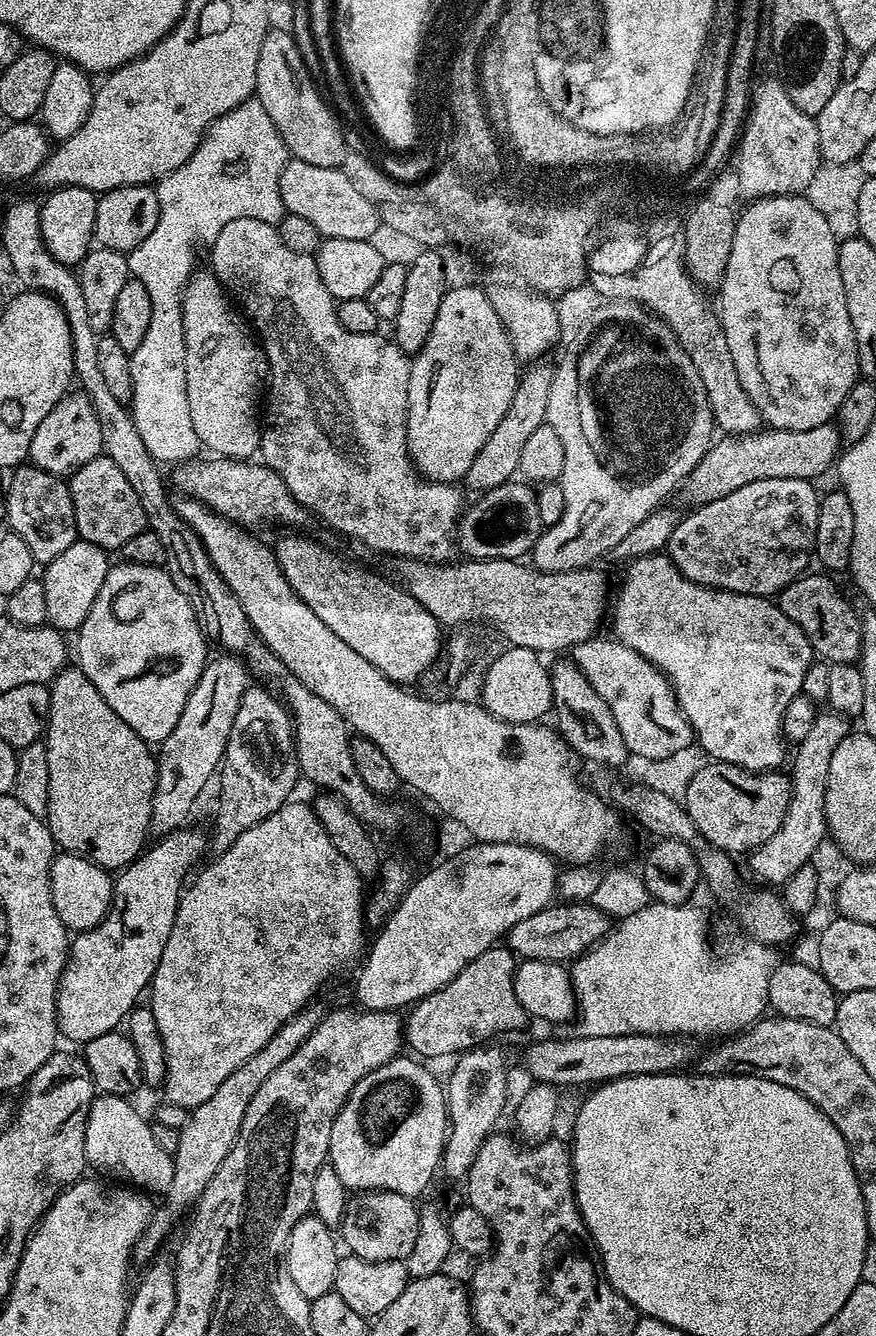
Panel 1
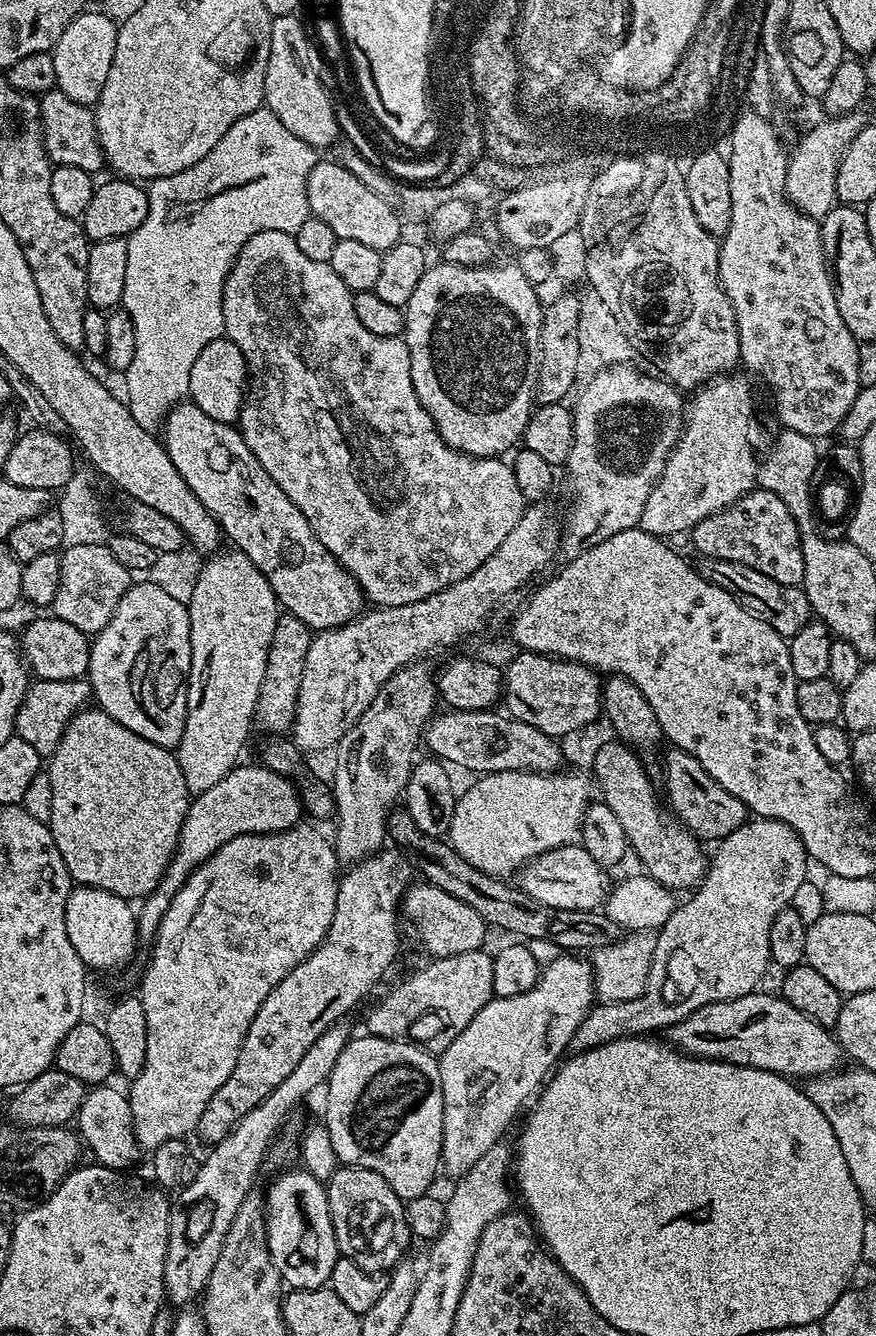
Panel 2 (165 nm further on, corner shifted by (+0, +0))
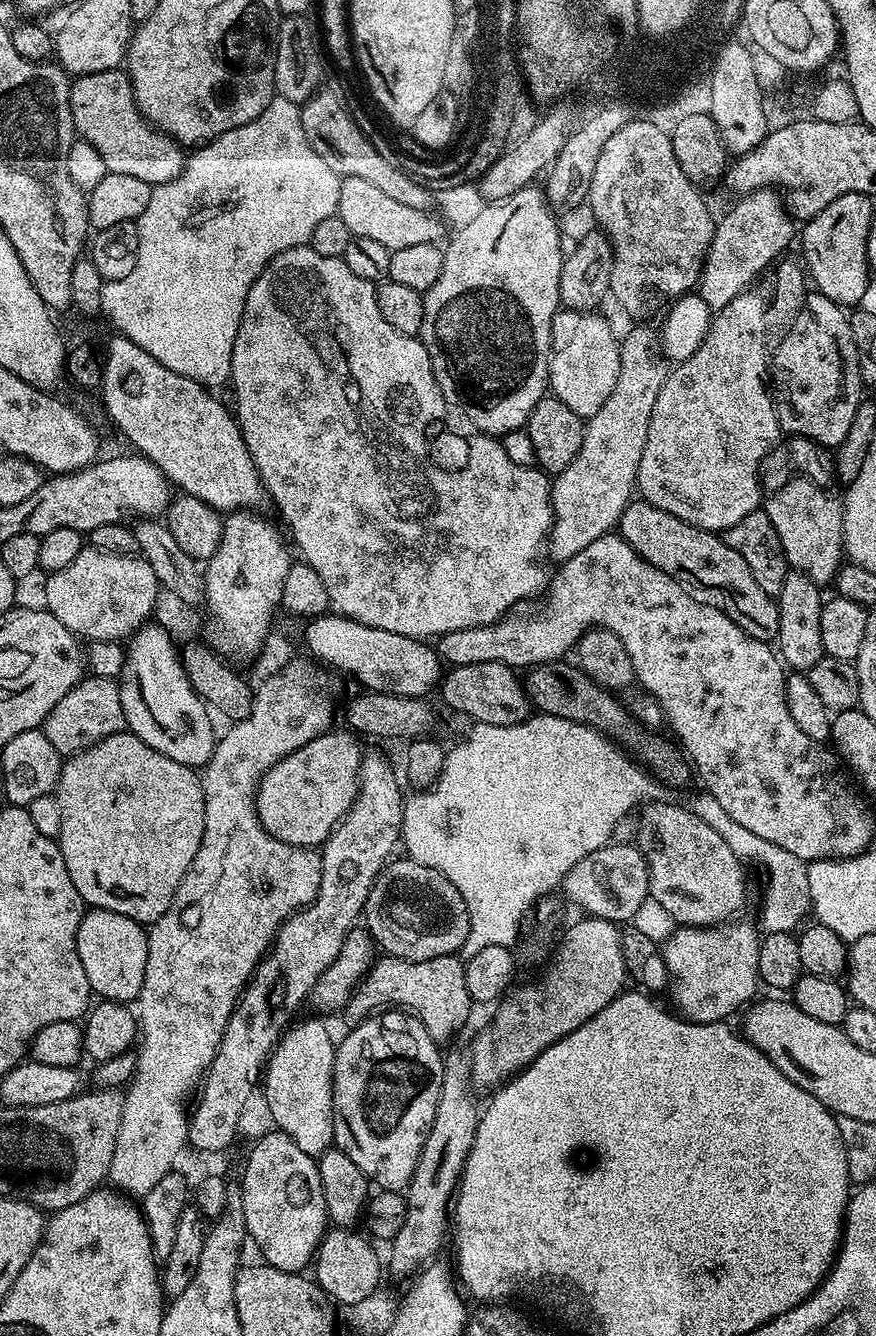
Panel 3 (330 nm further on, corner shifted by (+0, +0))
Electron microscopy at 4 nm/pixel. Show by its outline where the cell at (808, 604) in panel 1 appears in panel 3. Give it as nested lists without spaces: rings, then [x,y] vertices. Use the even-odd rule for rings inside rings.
[[[643,498],[633,499],[628,509],[622,514],[618,525],[618,534],[643,560],[650,562],[667,576],[672,576],[683,584],[697,600],[703,604],[722,610],[750,638],[758,638],[765,642],[776,640],[780,625],[779,603],[762,586],[758,586],[758,578],[746,566],[746,558],[738,554],[738,550],[730,550],[723,535],[699,528]]]

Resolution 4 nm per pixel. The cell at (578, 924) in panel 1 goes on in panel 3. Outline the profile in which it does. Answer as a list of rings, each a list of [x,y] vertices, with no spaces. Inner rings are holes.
[[[407,858],[395,860],[385,864],[373,882],[370,894],[364,903],[362,920],[375,947],[381,953],[410,962],[426,962],[430,958],[459,953],[462,942],[466,942],[468,914],[464,911],[464,903],[456,887],[442,873],[430,866],[422,866]]]

